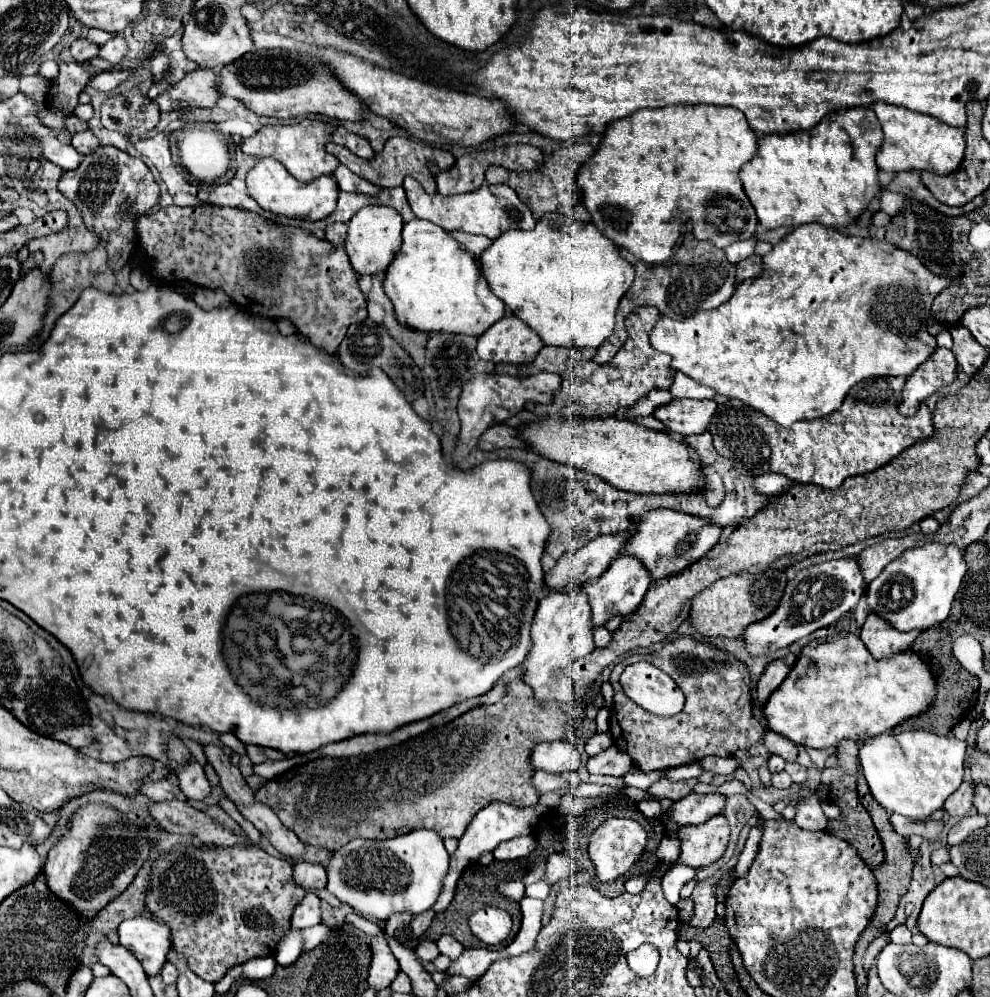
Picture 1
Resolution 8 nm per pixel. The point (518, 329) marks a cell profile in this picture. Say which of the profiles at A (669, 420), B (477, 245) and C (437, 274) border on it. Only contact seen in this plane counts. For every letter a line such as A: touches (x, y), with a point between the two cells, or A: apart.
A: apart
B: apart
C: touches (491, 324)

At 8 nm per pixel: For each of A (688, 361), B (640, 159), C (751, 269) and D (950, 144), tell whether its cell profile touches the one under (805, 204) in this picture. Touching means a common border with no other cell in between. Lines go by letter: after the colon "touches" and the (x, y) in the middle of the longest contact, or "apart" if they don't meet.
A: touches (816, 223)
B: touches (742, 185)
C: apart
D: touches (882, 135)

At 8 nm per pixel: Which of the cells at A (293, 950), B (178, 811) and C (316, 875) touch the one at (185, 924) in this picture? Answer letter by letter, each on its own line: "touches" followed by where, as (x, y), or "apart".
A: touches (279, 940)
B: touches (216, 846)
C: touches (293, 882)

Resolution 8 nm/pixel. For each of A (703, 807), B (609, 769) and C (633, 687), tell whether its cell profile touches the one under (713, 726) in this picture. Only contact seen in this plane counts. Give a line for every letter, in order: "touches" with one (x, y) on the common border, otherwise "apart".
A: apart
B: touches (624, 752)
C: touches (640, 705)

